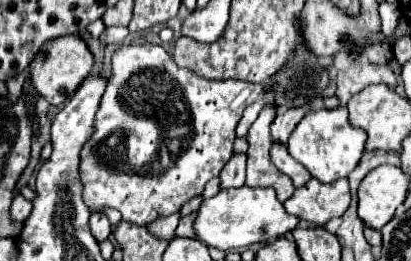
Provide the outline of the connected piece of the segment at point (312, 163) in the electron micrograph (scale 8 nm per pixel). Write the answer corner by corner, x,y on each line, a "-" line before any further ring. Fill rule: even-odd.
339,106
333,110
321,108
305,114
305,118
297,124
297,130
293,130
293,134
289,136
287,148
289,154
299,164
303,164
313,178
329,184
351,174
351,170
359,164
359,158
365,150
365,140
367,140
365,130
353,128
347,120
347,110

